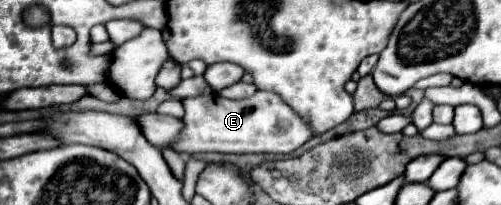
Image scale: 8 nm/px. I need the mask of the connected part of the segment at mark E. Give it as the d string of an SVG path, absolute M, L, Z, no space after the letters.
M255 92L249 98L243 100L229 100L219 94L207 94L207 96L193 96L181 100L185 106L185 128L183 136L173 148L177 152L185 154L197 154L197 152L227 152L227 154L289 154L297 150L301 144L311 140L311 130L279 96L273 92Z

